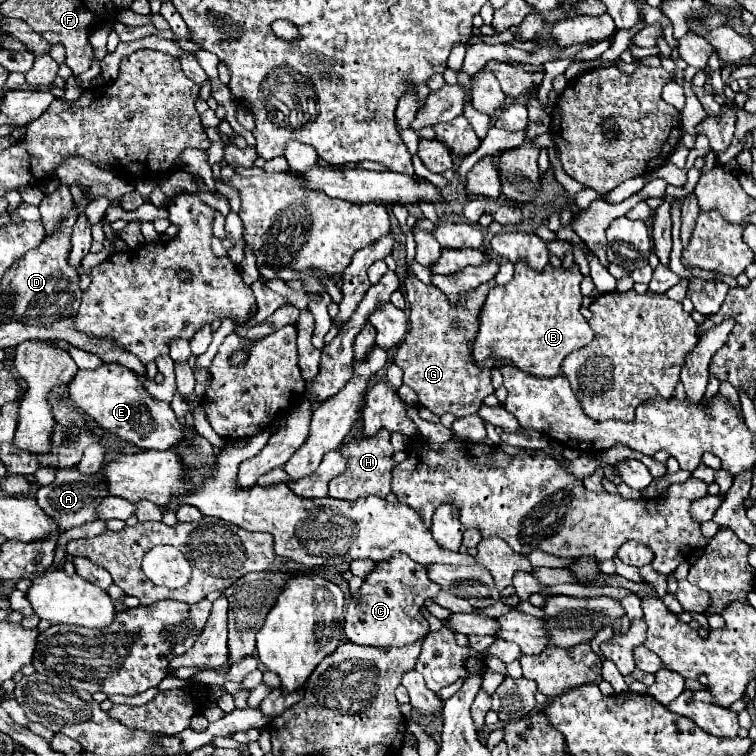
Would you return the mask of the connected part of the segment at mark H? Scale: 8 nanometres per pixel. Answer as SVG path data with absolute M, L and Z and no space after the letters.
M380 430L376 436L370 438L354 438L352 442L342 446L342 454L348 458L348 468L344 474L330 480L330 496L342 500L356 500L364 496L380 496L386 498L392 492L392 476L390 470L396 466L392 460L394 448L390 446L390 434Z

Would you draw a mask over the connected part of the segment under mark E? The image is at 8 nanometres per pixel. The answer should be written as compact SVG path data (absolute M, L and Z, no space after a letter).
M104 364L96 370L78 370L74 380L68 384L68 394L70 400L100 428L140 448L168 450L182 436L182 426L170 404L152 398L136 380L134 372L122 364Z

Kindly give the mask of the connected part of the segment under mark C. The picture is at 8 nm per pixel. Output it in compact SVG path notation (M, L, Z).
M404 554L392 556L392 560L380 562L374 572L364 580L360 588L360 596L350 600L344 614L344 634L350 642L362 646L376 646L376 648L398 648L414 644L422 640L430 626L420 614L426 598L434 598L440 594L441 586L428 578L424 566L408 560Z

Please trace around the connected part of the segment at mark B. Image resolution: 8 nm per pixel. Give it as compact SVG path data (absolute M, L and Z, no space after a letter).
M516 262L514 278L506 286L492 288L482 306L474 358L510 360L514 368L536 378L560 376L564 358L594 338L592 328L580 314L580 282L582 274L576 264L570 270L548 264L542 272L536 272L526 262Z

